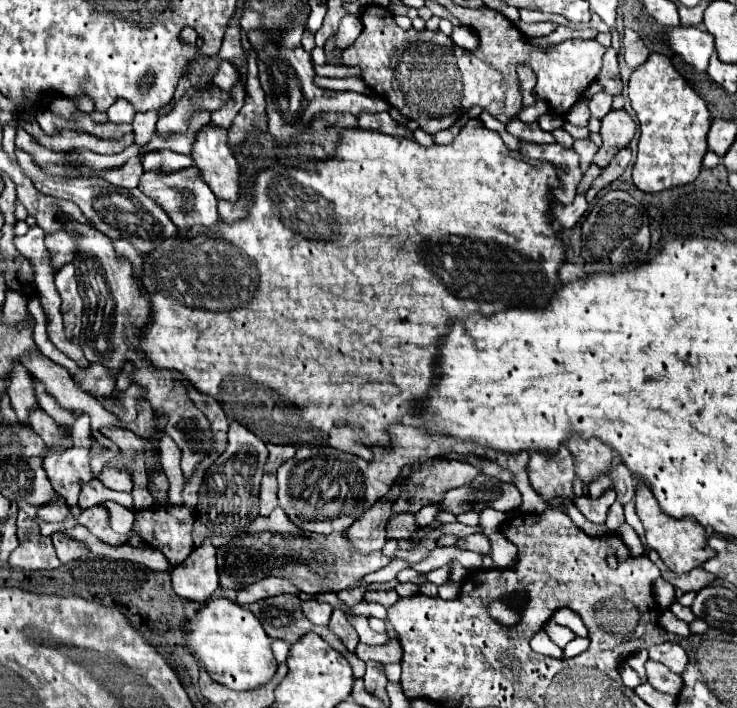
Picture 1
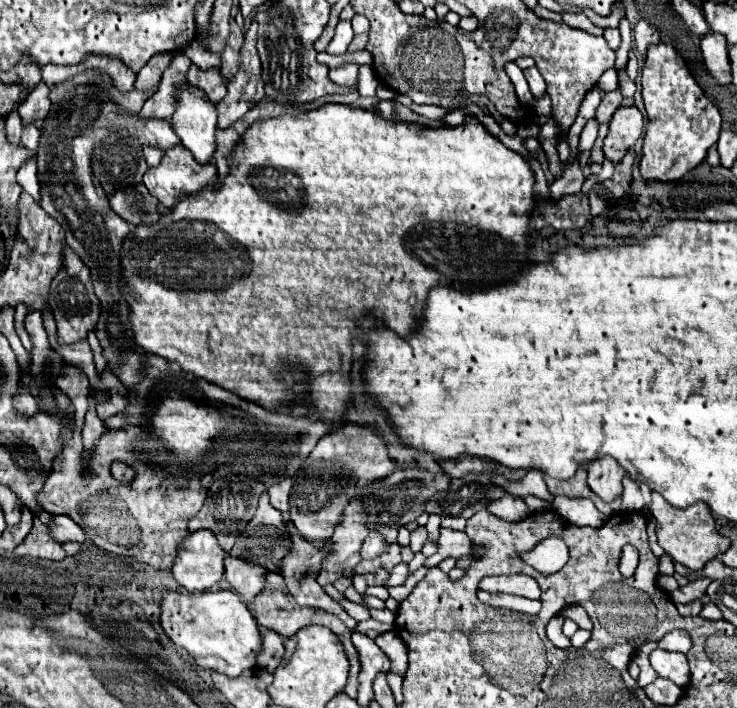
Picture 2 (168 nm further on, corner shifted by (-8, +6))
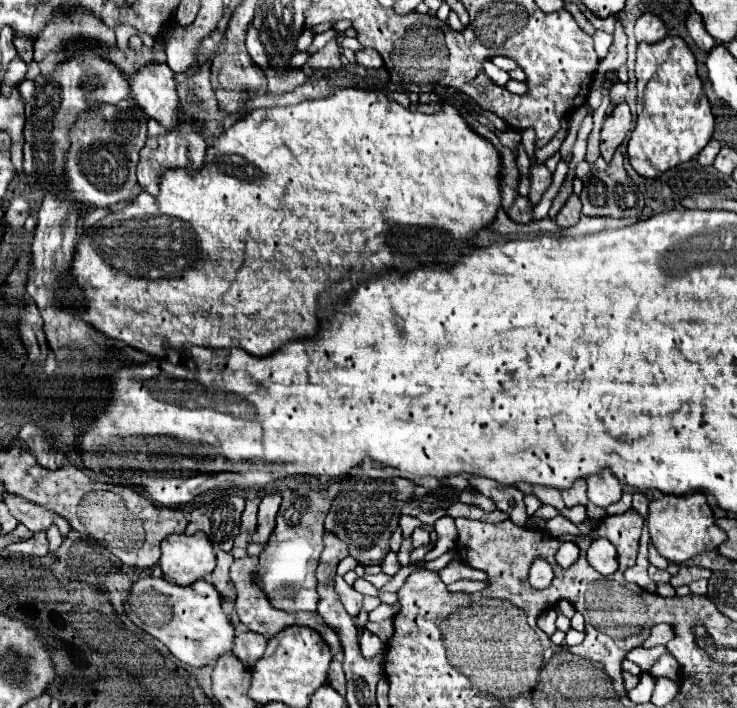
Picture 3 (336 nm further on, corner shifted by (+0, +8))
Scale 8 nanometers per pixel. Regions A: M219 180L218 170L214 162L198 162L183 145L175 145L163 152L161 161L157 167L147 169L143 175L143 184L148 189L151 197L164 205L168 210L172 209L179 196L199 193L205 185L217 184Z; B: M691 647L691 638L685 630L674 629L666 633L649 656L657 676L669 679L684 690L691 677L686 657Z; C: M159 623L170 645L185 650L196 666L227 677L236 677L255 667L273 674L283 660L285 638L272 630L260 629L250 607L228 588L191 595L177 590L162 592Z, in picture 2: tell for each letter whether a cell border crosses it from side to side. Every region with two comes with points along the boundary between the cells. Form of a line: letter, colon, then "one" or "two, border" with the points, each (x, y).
A: one
B: two, border (657, 648), (675, 650), (685, 654)
C: two, border (260, 629), (260, 649), (255, 657), (256, 666)

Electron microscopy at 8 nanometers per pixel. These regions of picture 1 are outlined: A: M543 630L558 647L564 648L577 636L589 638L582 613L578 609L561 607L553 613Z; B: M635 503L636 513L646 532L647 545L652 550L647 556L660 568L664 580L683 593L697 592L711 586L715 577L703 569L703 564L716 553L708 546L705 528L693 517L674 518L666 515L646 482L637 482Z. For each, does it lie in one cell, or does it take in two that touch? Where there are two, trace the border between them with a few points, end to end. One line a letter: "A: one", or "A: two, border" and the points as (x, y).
A: two, border (551, 620), (567, 626), (577, 635)
B: two, border (652, 552), (655, 551), (661, 560), (676, 573), (685, 572), (695, 566), (702, 566)

